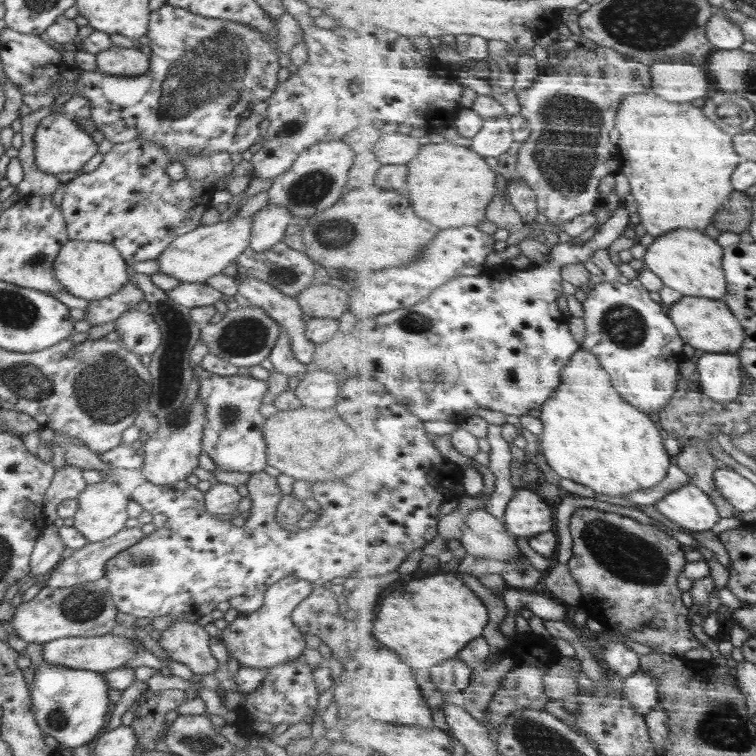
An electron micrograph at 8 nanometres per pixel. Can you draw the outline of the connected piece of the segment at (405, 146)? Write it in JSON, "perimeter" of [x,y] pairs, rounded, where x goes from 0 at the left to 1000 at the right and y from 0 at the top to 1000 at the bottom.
{"perimeter":[[[525,169],[511,171],[493,202],[508,220],[541,217],[557,204],[560,196],[556,181],[548,181],[544,177],[532,177]]]}

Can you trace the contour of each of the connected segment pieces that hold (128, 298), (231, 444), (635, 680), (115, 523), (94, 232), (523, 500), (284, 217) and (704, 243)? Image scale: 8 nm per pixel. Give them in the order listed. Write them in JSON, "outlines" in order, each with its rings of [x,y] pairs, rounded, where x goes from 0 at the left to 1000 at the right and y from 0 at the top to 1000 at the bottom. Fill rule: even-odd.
{"outlines":[[[[169,369],[169,373],[156,386],[132,397],[118,398],[110,422],[116,423],[120,431],[152,425],[167,410],[181,407],[188,397],[190,397],[190,385],[185,382],[183,374]]],[[[257,485],[257,499],[265,504],[262,525],[272,533],[272,563],[267,579],[267,597],[282,608],[286,618],[300,623],[333,627],[349,622],[353,615],[352,583],[347,574],[351,552],[344,546],[347,526],[353,519],[352,505],[331,497],[306,496],[290,497],[274,492],[266,485]]],[[[851,885],[839,889],[828,898],[828,918],[839,940],[857,948],[874,930],[872,907],[860,889]]],[[[135,635],[126,640],[114,640],[108,653],[103,656],[103,675],[98,681],[97,697],[118,717],[132,717],[151,706],[156,706],[169,688],[167,668],[172,657],[165,655],[156,640],[146,640]]],[[[188,181],[151,190],[127,225],[87,241],[79,274],[87,291],[90,313],[104,319],[146,321],[156,329],[167,347],[180,348],[205,344],[230,316],[259,304],[265,299],[269,280],[279,272],[279,262],[287,253],[286,242],[303,233],[311,220],[304,201],[280,201],[267,206],[245,204],[230,209],[246,221],[247,233],[241,238],[231,239],[220,230],[218,221],[226,214],[226,204],[218,198],[218,193]]],[[[690,644],[672,669],[668,694],[676,705],[700,714],[733,701],[735,690],[734,669],[717,653]]],[[[353,270],[335,286],[329,327],[336,333],[357,331],[377,313],[382,296],[389,291],[376,272]]],[[[899,303],[870,313],[856,328],[856,354],[906,392],[959,397],[964,392],[964,369],[959,358],[959,328],[942,312],[921,303]]]]}

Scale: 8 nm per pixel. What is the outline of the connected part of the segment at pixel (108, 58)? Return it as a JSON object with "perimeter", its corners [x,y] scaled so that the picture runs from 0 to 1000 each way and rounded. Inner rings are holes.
{"perimeter":[[[146,61],[127,73],[128,93],[151,101],[183,101],[198,90],[198,75],[185,65]]]}

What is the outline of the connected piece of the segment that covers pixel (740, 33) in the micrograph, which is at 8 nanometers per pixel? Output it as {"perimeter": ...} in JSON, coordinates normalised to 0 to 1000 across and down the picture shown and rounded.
{"perimeter":[[[943,17],[943,26],[939,28],[937,41],[939,54],[950,66],[974,66],[989,56],[981,33],[960,20]]]}

